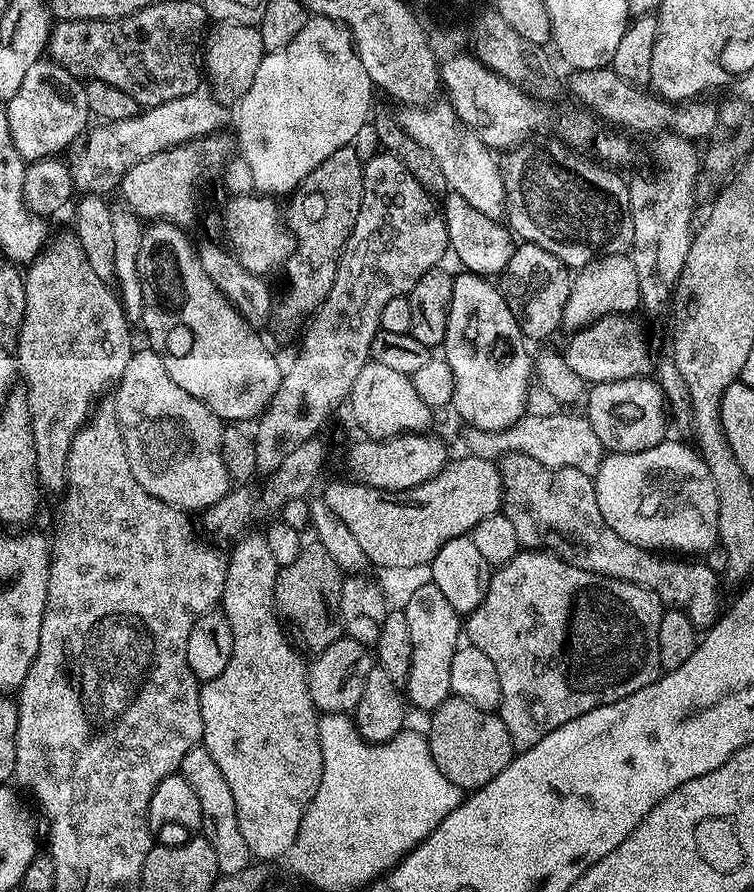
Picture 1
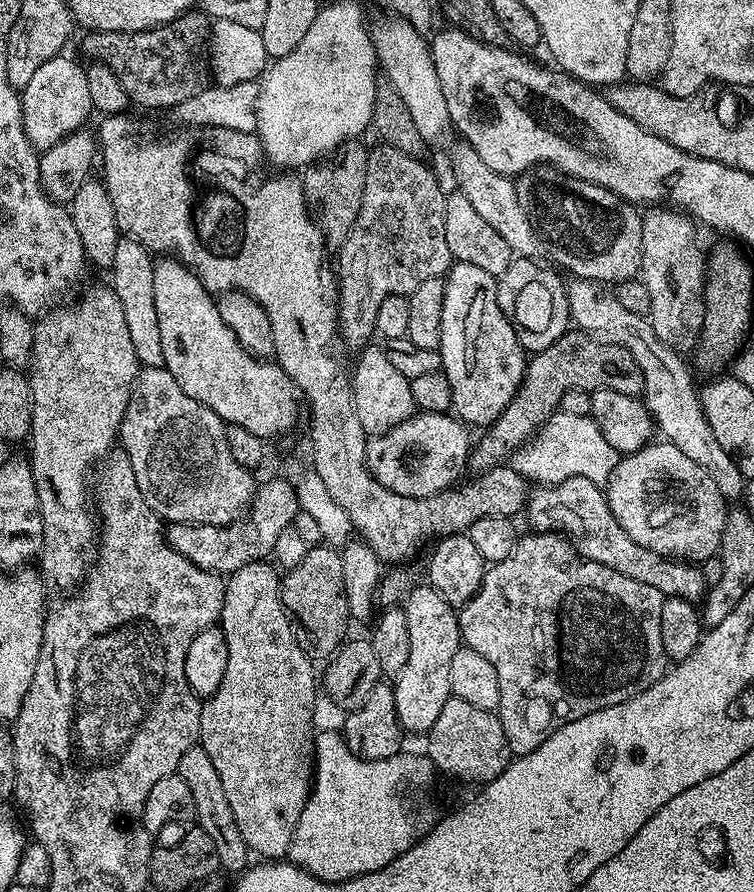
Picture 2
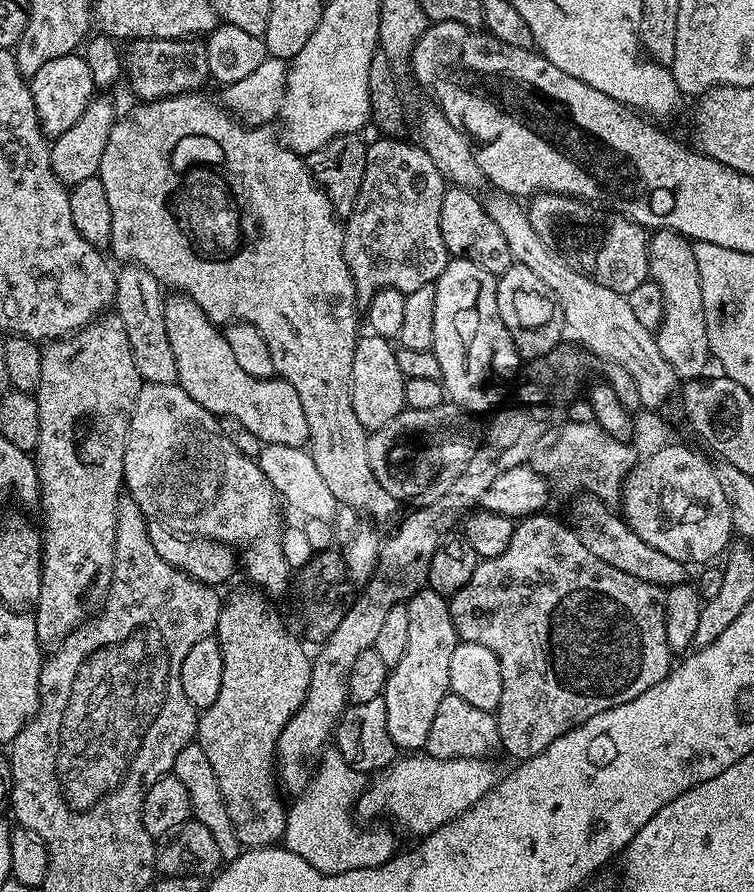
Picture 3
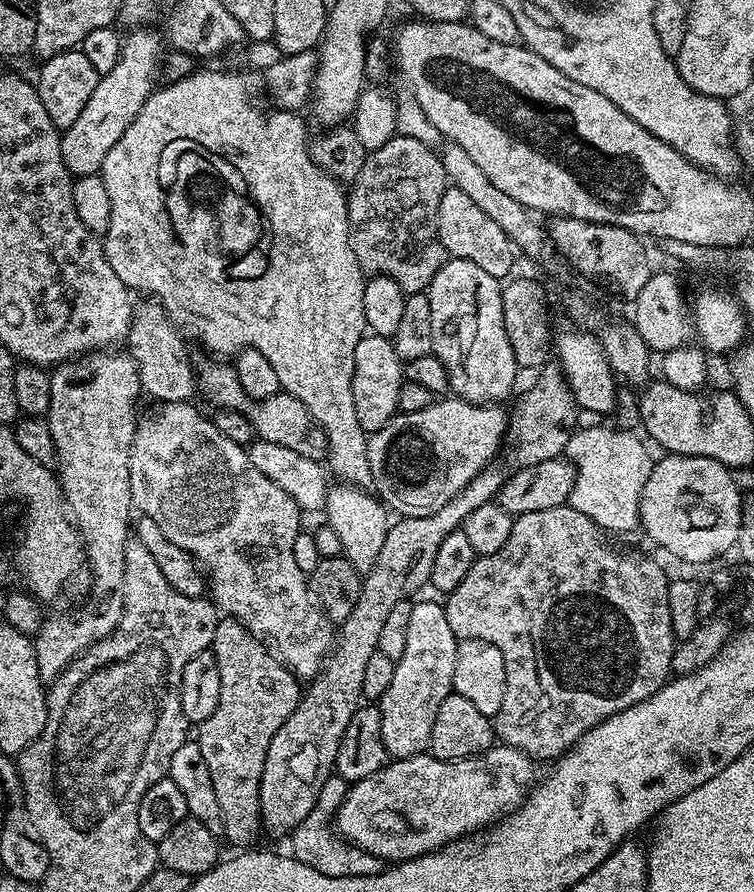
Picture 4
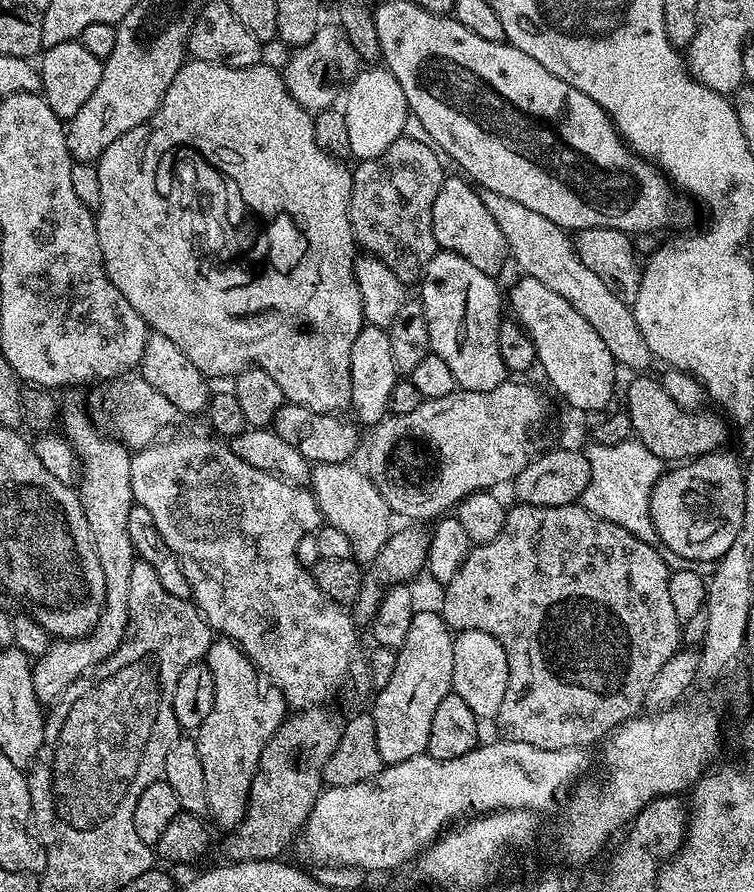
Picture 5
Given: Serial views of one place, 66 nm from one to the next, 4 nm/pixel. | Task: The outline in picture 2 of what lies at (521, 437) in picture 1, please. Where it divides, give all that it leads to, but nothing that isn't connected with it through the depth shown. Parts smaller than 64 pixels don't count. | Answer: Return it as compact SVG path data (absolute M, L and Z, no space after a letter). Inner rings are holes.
M557 410L527 444L511 453L510 467L520 473L525 481L540 486L557 484L575 476L590 478L590 482L604 486L620 457L621 453L616 452L610 442L606 442L602 430L598 430L591 415L579 416Z

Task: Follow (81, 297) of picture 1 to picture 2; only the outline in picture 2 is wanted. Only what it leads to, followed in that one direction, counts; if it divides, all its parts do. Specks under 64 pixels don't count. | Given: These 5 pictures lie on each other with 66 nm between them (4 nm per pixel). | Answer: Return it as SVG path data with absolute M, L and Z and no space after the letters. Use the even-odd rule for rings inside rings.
M111 287L96 288L86 293L77 304L64 307L57 307L41 315L33 327L32 363L26 372L32 395L30 463L34 486L38 490L44 539L38 567L44 571L53 589L75 589L85 579L86 569L98 547L98 520L90 503L90 473L97 461L107 457L117 443L132 385L136 383L142 368L139 358L134 354L134 342L130 342L130 330L126 326L122 302L118 302Z

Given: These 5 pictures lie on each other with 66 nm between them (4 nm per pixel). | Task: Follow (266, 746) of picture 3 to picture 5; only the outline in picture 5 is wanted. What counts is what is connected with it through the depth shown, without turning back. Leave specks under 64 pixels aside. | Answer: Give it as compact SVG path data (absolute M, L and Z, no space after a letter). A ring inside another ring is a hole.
M227 638L213 639L208 647L206 663L210 674L214 674L214 707L206 722L195 729L194 739L198 746L198 754L202 758L202 774L206 774L207 813L212 816L211 823L224 828L225 833L235 832L248 812L250 786L254 782L254 774L258 770L258 758L262 758L262 750L266 742L278 730L278 726L286 718L286 701L279 691L260 692L260 684L256 681L258 669L252 659L240 648L240 645Z

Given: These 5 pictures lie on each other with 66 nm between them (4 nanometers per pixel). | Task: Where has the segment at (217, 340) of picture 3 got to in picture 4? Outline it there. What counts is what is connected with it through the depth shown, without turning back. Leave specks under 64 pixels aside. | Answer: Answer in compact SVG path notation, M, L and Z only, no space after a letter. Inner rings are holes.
M220 358L213 361L213 364L208 364L205 368L195 369L196 386L201 397L204 395L216 408L244 412L248 421L252 423L255 435L261 440L278 442L278 446L295 450L296 453L302 454L302 458L323 461L327 457L328 439L323 434L308 436L308 431L314 428L314 421L301 400L283 390L276 392L272 397L266 397L265 400L252 399L242 388L235 367L231 363Z

